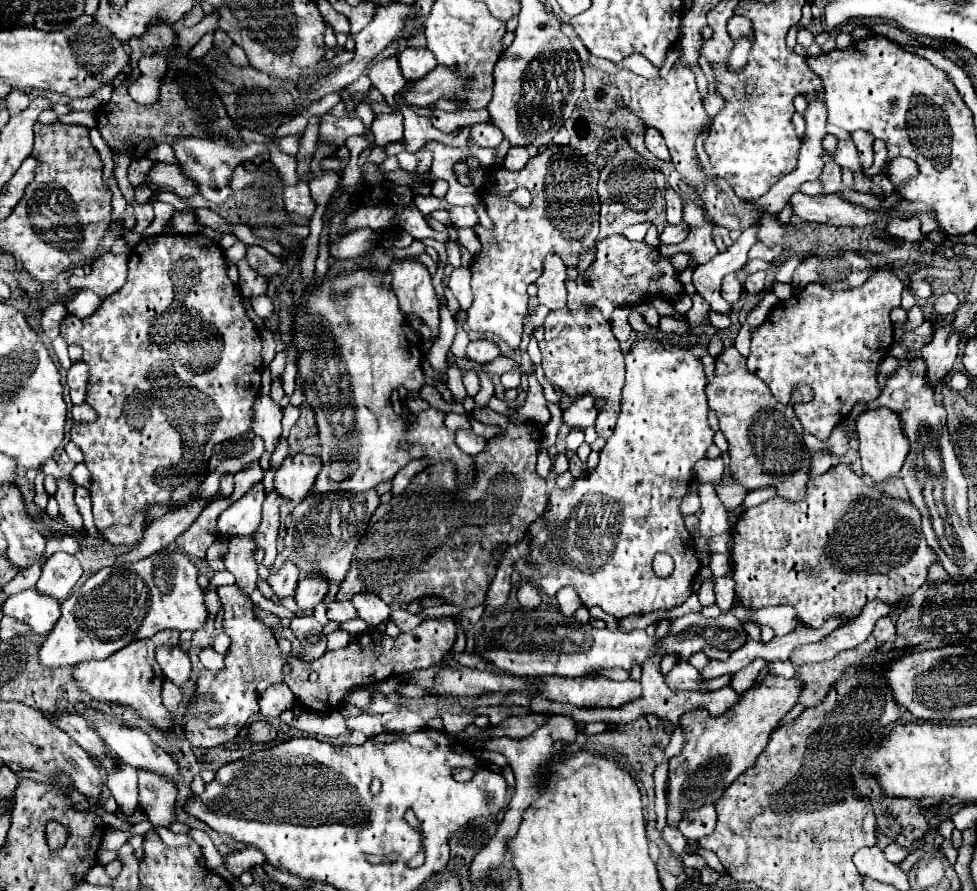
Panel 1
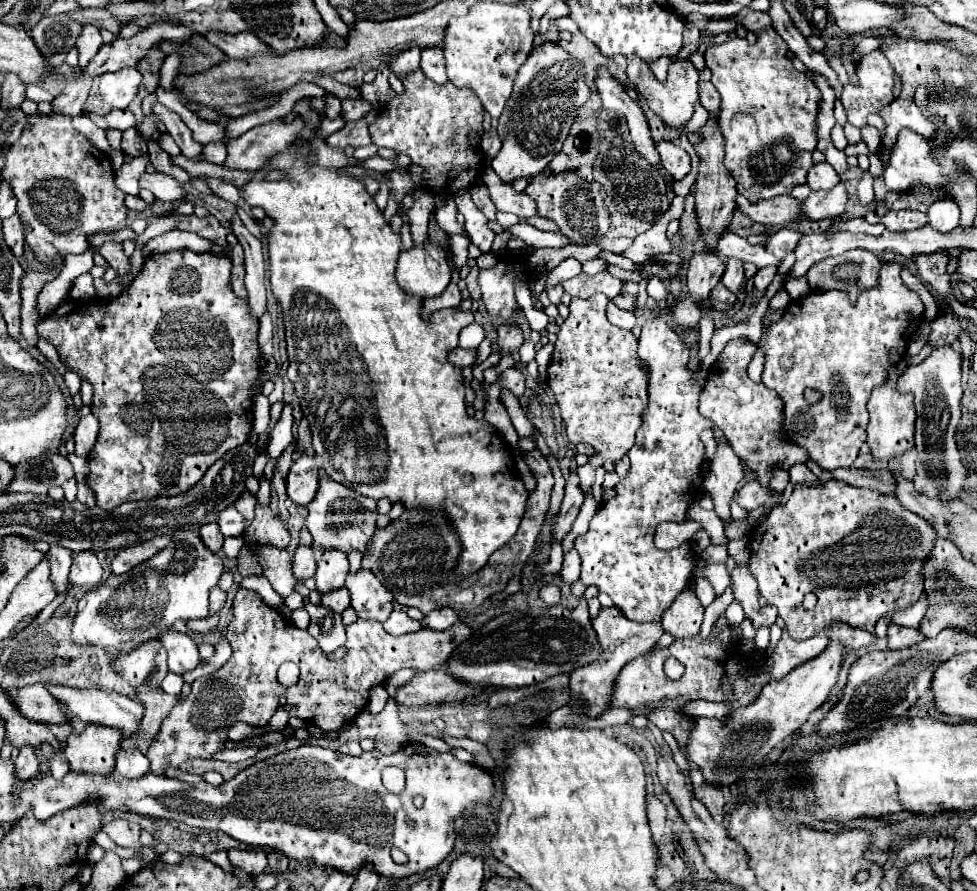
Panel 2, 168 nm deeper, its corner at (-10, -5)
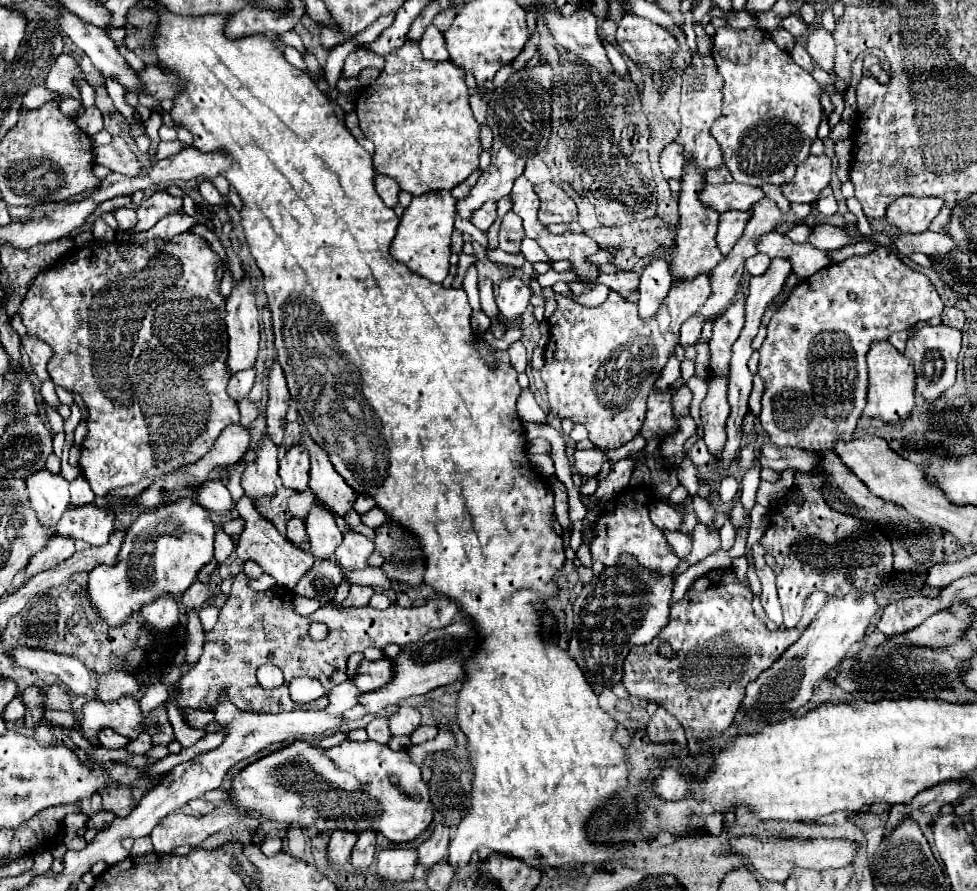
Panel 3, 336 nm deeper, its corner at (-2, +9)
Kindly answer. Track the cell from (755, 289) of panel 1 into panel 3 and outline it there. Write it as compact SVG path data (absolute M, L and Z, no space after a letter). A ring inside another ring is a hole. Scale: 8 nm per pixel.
M755 254L753 258L749 258L749 260L745 262L745 268L747 268L747 272L749 272L751 276L761 276L761 274L769 268L769 262L771 262L769 256Z

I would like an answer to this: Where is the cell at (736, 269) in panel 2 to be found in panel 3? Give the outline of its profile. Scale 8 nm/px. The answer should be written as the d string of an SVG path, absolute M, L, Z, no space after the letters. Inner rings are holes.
M735 210L721 214L719 232L717 232L717 246L723 256L727 256L731 252L731 248L735 246L735 242L741 238L747 216L749 216L749 212L735 212Z

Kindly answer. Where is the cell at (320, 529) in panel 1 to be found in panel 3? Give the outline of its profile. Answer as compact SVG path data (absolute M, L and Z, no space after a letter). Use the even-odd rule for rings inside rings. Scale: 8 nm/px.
M305 436L305 444L311 454L309 488L315 494L315 502L325 506L333 516L345 518L345 514L353 510L357 492L351 486L347 486L347 482L335 472L323 448L319 448L309 436Z

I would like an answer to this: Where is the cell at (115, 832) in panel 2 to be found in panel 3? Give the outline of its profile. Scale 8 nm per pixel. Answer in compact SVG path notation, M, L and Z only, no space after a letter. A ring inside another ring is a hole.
M107 788L107 792L101 792L101 796L105 812L111 812L115 818L127 818L135 808L133 794L127 792L127 788Z

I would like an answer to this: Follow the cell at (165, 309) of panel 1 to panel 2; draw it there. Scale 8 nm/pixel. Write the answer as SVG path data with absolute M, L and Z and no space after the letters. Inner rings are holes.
M191 250L151 254L145 260L143 270L135 276L135 280L129 284L129 288L119 298L113 298L105 304L101 304L97 300L69 300L69 302L63 302L61 306L57 306L45 318L39 318L39 322L37 322L39 338L49 340L57 348L61 362L65 366L69 366L73 372L77 372L79 376L83 376L83 380L91 382L93 392L95 392L91 410L99 420L99 436L97 436L97 442L95 442L91 454L87 456L87 462L89 462L87 486L93 490L99 508L113 510L115 506L119 506L123 502L149 500L155 496L177 496L181 492L187 492L193 484L199 482L199 478L207 472L209 466L213 466L219 458L223 458L223 454L227 454L233 446L247 442L251 428L253 428L253 416L251 416L253 400L251 398L255 396L257 378L261 376L267 362L263 360L263 356L259 352L259 344L257 344L259 324L255 322L255 318L251 318L245 300L241 300L233 294L229 276L231 276L231 260L227 256L219 256L219 254L211 254L211 252L197 254Z

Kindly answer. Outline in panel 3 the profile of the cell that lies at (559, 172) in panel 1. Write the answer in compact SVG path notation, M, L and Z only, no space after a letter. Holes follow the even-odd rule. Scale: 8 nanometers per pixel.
M545 182L535 186L535 192L541 200L539 220L549 222L575 222L577 220L577 206L567 190L553 182Z

